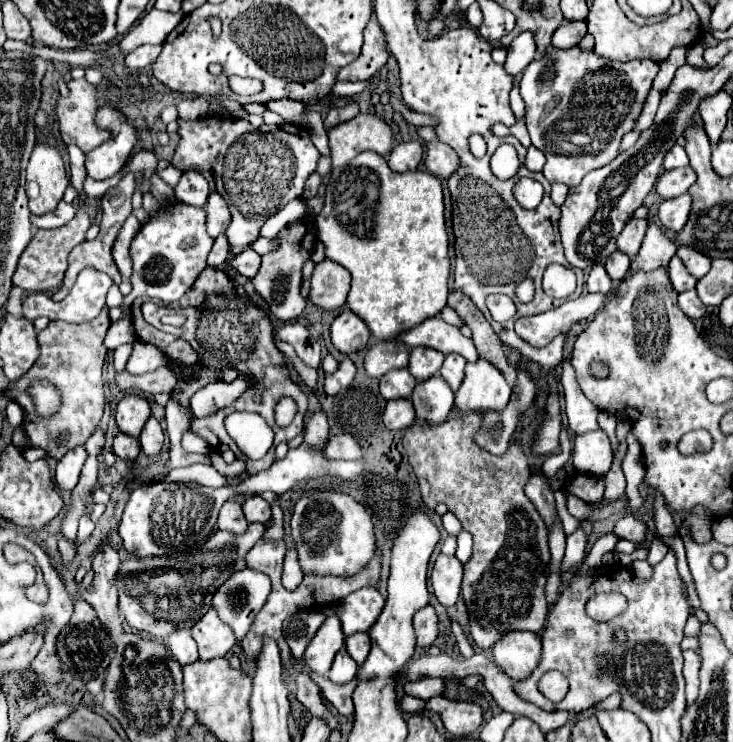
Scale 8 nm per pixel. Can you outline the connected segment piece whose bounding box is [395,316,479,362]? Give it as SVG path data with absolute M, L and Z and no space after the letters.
M439 316L423 320L423 324L417 324L413 330L403 332L403 336L397 336L395 340L405 342L409 348L427 346L427 348L435 348L443 354L455 352L455 354L461 354L469 362L475 362L479 358L473 340L465 338L459 332L459 328L443 322Z

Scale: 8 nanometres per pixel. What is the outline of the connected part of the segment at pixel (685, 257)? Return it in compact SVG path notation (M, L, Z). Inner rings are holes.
M679 244L677 246L677 256L683 260L683 264L687 266L687 270L695 278L703 278L709 272L711 258L703 256L701 252L695 252L695 248L685 248L685 244Z

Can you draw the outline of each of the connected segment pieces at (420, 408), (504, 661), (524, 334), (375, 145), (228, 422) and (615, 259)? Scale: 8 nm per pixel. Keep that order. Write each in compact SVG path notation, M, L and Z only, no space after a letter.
M431 376L431 380L423 380L415 386L411 402L415 406L417 418L439 424L447 420L447 414L453 408L453 390L441 376Z
M509 632L493 646L493 658L515 682L525 680L539 666L541 640L533 632Z
M585 294L549 312L519 318L515 322L515 332L527 344L535 348L543 348L555 336L567 334L573 328L573 324L577 324L579 320L589 320L605 304L605 298L607 298L605 294Z
M357 114L353 120L329 128L329 148L333 168L347 164L363 150L375 150L381 156L393 150L393 132L389 124L375 114Z
M233 412L225 418L225 428L229 436L235 440L239 450L251 458L263 458L267 450L273 446L273 430L267 422L255 412Z
M615 250L615 252L607 258L607 262L605 262L607 274L611 276L611 280L613 280L613 282L619 282L619 280L627 274L629 266L631 266L629 256L627 256L627 254L623 254L623 252L619 252L619 250Z

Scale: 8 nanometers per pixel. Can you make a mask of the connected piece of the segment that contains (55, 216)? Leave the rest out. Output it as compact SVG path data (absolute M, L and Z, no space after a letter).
M61 200L55 212L45 214L45 216L31 216L31 222L37 228L59 228L59 226L67 224L73 218L75 218L75 206Z

